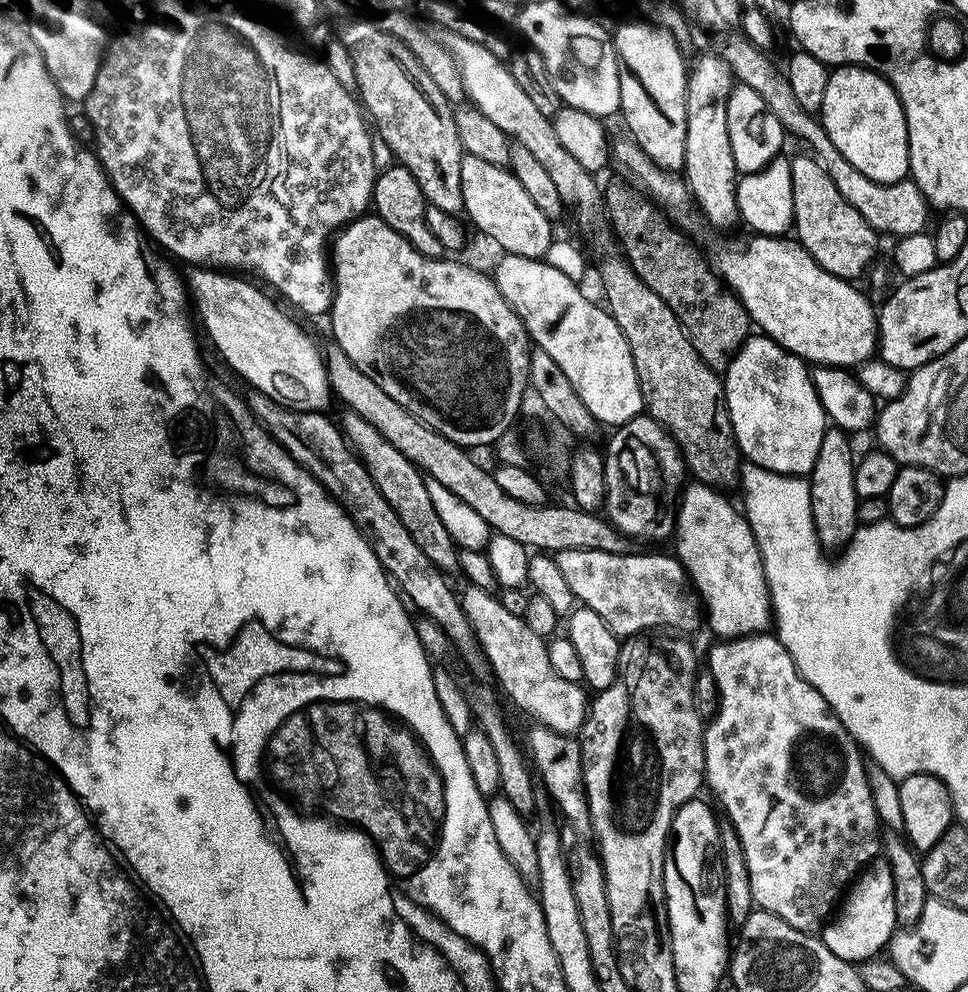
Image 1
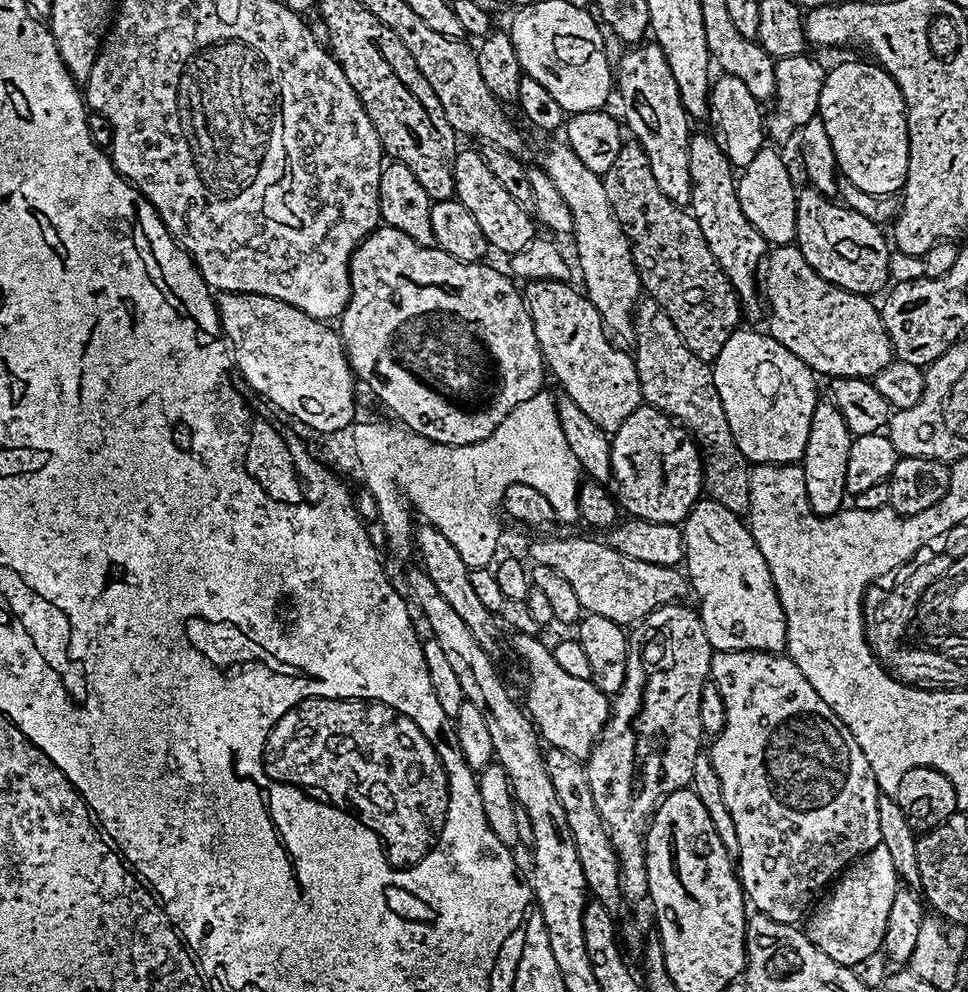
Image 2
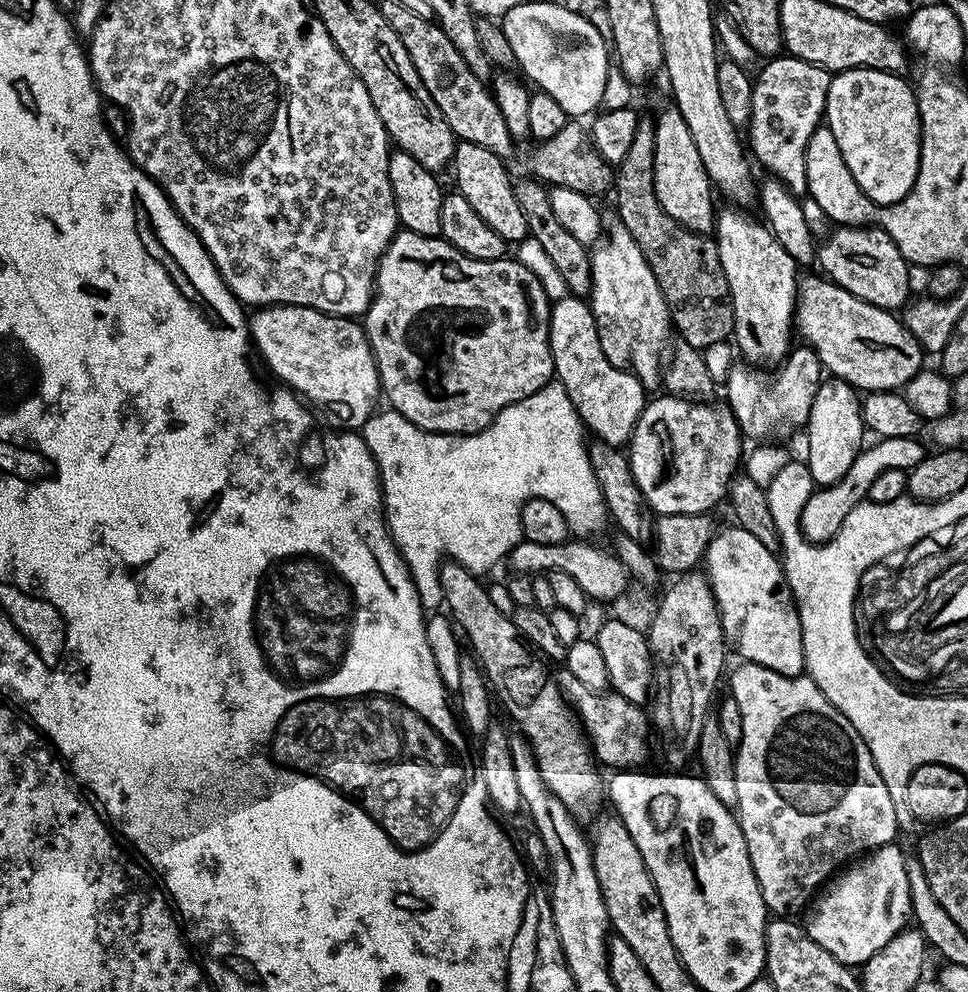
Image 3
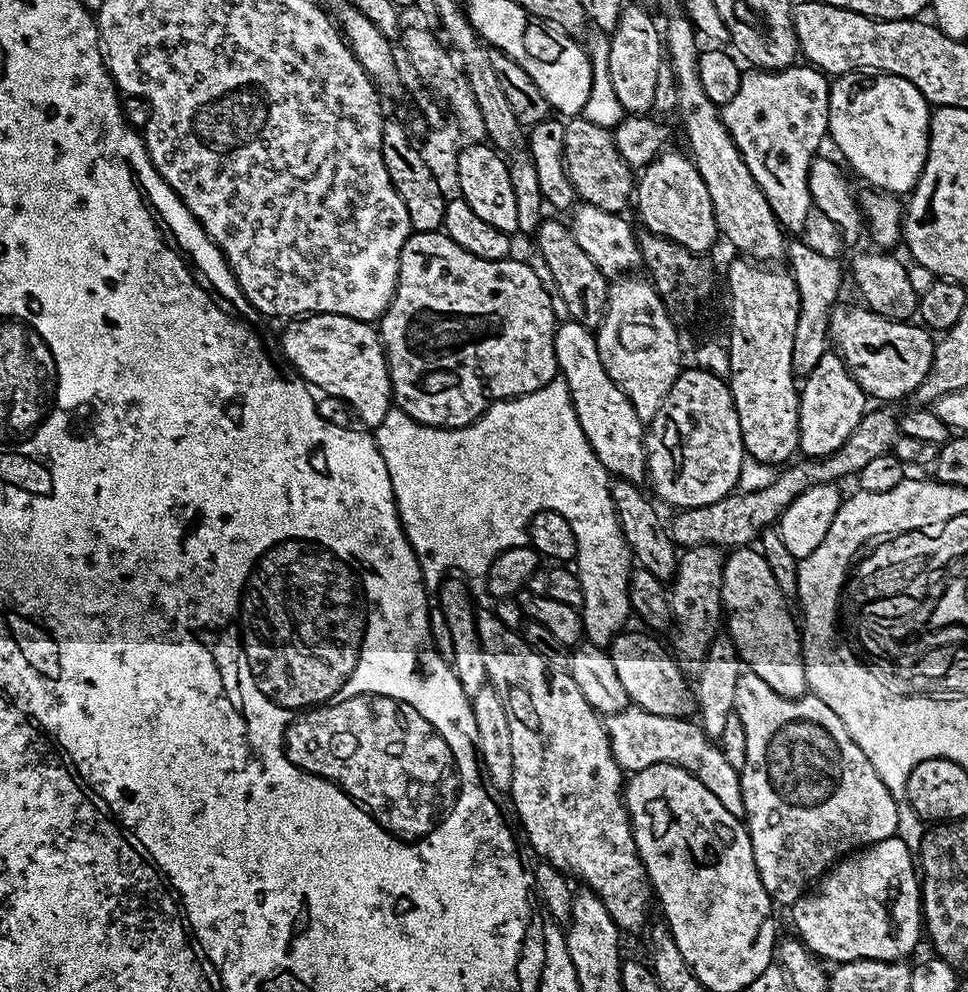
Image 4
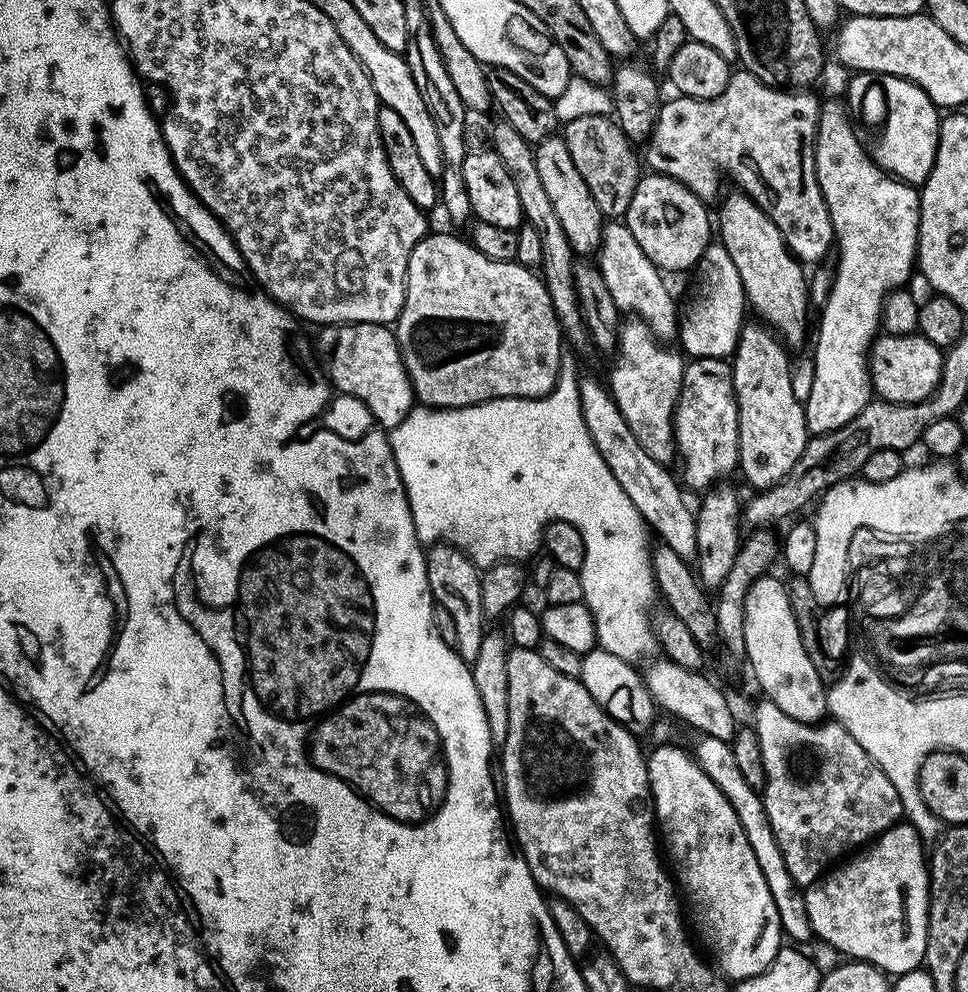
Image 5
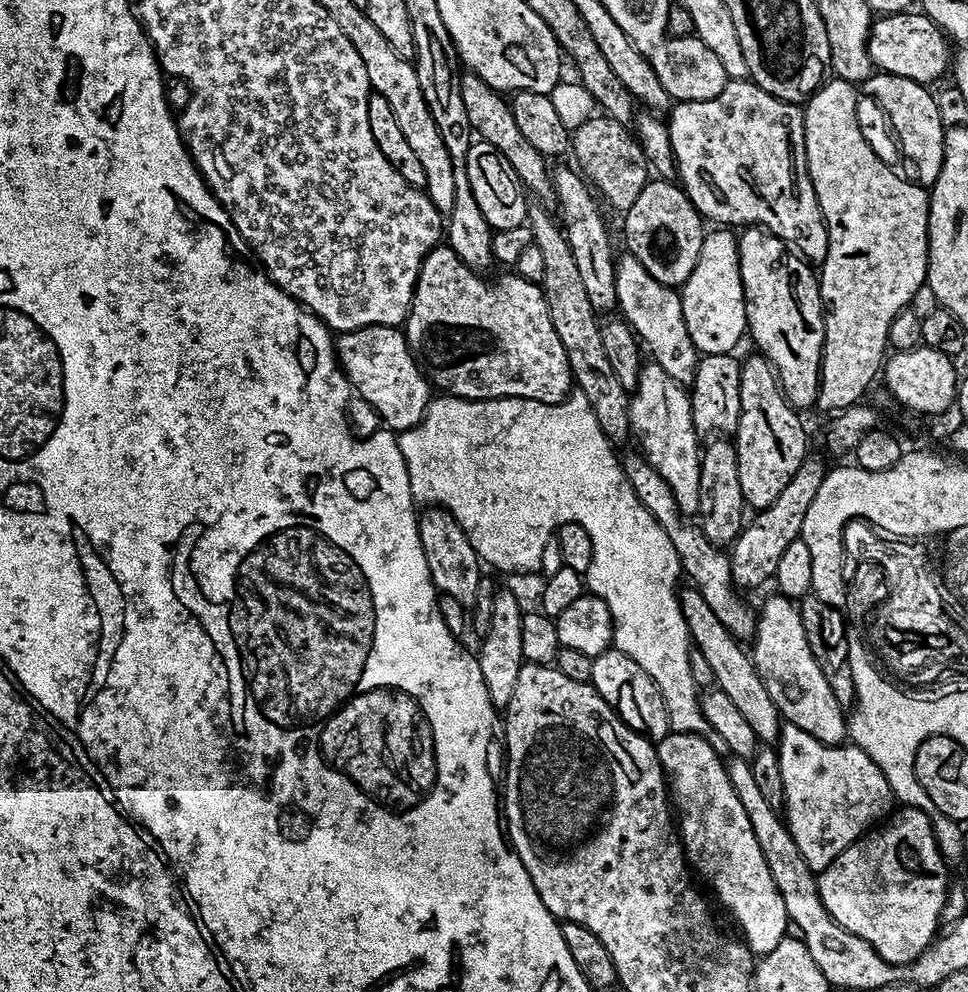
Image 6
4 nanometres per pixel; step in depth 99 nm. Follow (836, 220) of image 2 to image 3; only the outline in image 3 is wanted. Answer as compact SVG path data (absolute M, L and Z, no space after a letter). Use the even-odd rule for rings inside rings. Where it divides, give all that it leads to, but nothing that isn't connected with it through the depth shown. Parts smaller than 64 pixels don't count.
M841 225L835 227L834 231L820 247L816 250L816 262L820 264L827 279L839 285L840 288L846 289L848 293L876 305L884 311L899 311L909 299L910 291L907 272L909 264L902 258L901 251L894 245L893 239L880 226L870 227L850 227Z

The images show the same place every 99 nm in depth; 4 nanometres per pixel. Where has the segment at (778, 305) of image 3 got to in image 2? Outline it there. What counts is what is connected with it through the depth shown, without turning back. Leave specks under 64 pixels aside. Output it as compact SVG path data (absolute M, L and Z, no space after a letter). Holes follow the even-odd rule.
M700 132L688 142L690 158L690 176L692 178L692 199L690 211L696 217L698 226L702 226L702 234L720 263L720 269L728 275L732 289L740 298L745 313L756 316L760 312L760 296L756 293L756 271L761 271L770 245L756 227L742 214L742 206L738 202L734 169L724 152L721 141L715 135L707 136Z

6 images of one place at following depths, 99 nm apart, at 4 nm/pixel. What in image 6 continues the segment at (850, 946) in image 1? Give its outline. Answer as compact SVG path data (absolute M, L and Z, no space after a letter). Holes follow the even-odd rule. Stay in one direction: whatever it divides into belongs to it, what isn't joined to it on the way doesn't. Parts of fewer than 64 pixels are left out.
M904 806L899 810L901 812L896 817L893 815L887 821L888 828L882 829L877 836L861 836L846 851L838 854L838 858L834 858L826 870L819 872L816 889L822 898L822 906L826 906L830 918L834 918L838 926L874 946L876 953L886 962L907 966L914 963L933 943L937 935L936 927L942 924L943 906L950 887L950 868L940 851L931 818L918 808Z

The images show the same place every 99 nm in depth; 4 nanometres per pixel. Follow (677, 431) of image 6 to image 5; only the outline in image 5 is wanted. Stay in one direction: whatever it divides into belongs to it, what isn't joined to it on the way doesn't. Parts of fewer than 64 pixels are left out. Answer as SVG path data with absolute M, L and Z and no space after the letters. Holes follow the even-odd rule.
M628 318L621 323L620 337L616 343L612 364L612 384L610 391L622 418L626 418L626 426L634 430L634 438L642 442L642 450L654 458L654 462L665 466L671 465L677 459L676 437L672 435L672 418L676 414L676 403L680 400L680 391L684 385L685 357L679 351L671 352L671 347L657 340L654 333L644 325L643 320Z

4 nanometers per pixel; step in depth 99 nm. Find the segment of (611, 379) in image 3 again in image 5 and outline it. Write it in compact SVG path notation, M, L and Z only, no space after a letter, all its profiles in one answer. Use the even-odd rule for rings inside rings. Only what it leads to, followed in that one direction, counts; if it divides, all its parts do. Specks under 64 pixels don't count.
M592 376L580 380L580 405L586 430L590 430L590 438L594 446L598 446L598 454L602 454L602 462L610 466L610 474L614 474L618 486L622 486L625 498L634 502L645 524L660 534L659 543L670 546L678 558L691 561L696 552L696 518L680 493L677 477L672 477L665 465L654 462L654 458L642 450L642 442L638 442L634 430L626 426L626 418L622 418L611 391Z

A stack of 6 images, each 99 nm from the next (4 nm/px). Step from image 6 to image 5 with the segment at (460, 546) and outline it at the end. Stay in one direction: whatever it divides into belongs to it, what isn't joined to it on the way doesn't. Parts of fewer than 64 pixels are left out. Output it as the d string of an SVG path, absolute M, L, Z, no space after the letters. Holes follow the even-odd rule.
M433 544L427 549L428 585L432 591L432 599L439 607L450 614L454 622L456 635L455 649L466 661L478 658L478 646L482 646L482 638L486 631L486 617L482 610L482 590L480 589L481 569L464 552L453 544Z

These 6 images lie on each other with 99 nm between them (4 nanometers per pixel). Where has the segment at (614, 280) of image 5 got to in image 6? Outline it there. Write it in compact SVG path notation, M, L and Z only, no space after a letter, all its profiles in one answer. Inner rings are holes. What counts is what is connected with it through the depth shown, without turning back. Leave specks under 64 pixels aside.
M624 254L616 260L616 288L618 312L636 331L643 347L651 359L674 382L691 386L696 378L696 367L700 365L701 353L697 352L690 338L690 330L686 330L686 318L682 318L682 302L676 288L668 288L658 278L650 278L646 274L646 266L638 262L631 254Z

